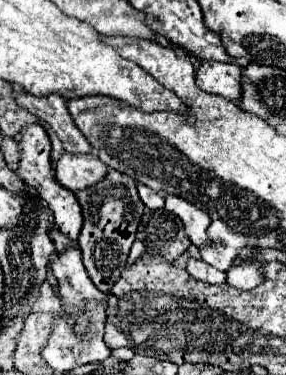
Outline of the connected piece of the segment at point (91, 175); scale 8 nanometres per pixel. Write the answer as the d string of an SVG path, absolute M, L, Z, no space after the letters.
M63 153L55 167L57 181L69 191L83 191L87 187L93 187L103 181L105 175L107 167L93 155L73 157L69 153Z

